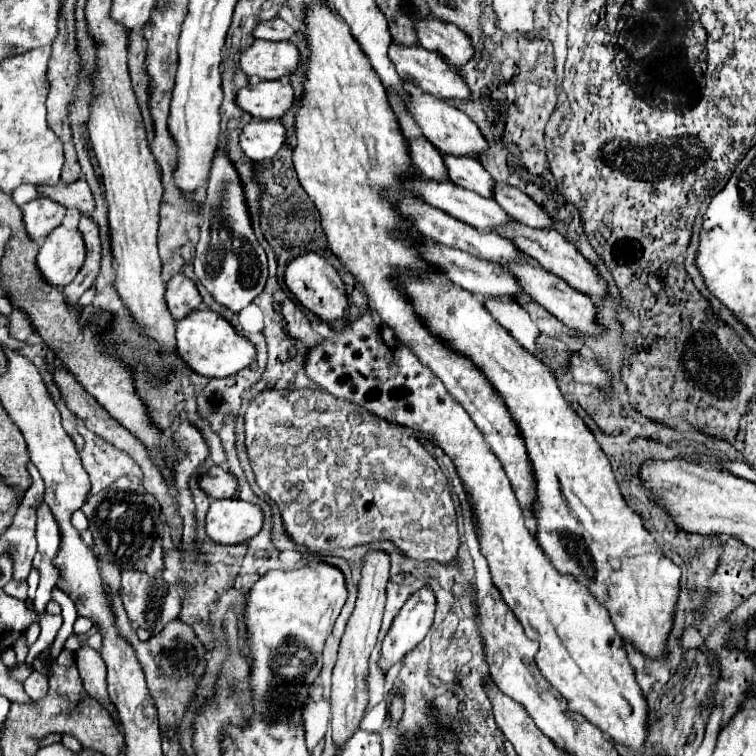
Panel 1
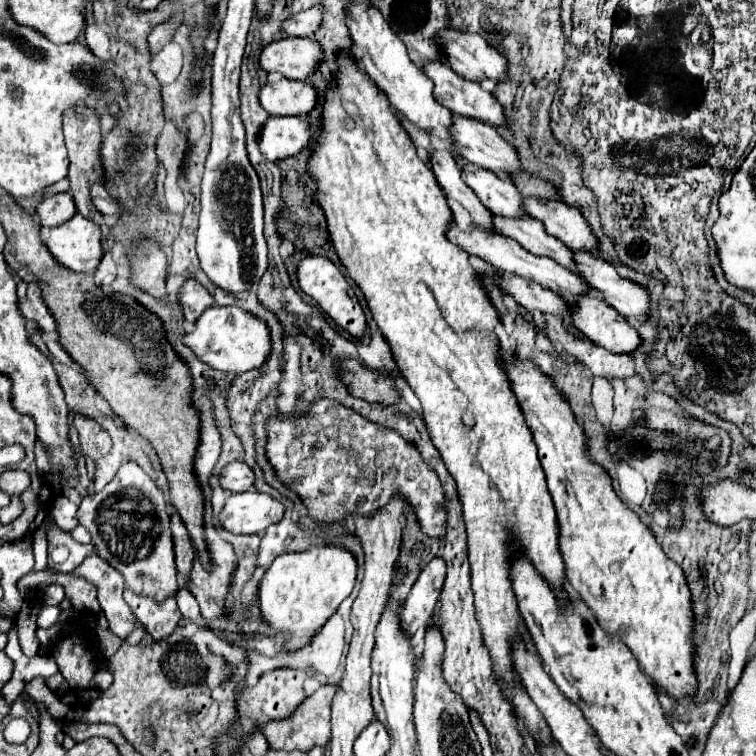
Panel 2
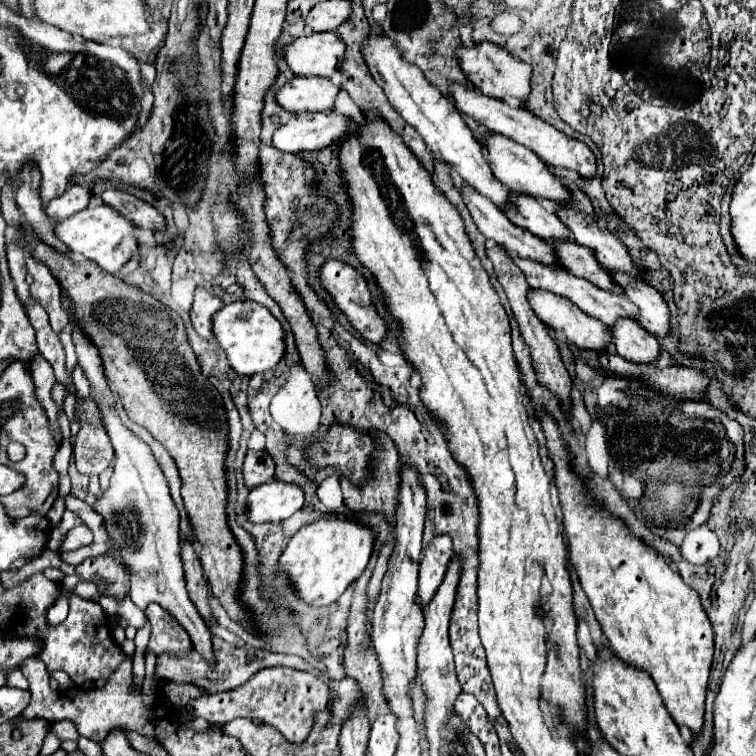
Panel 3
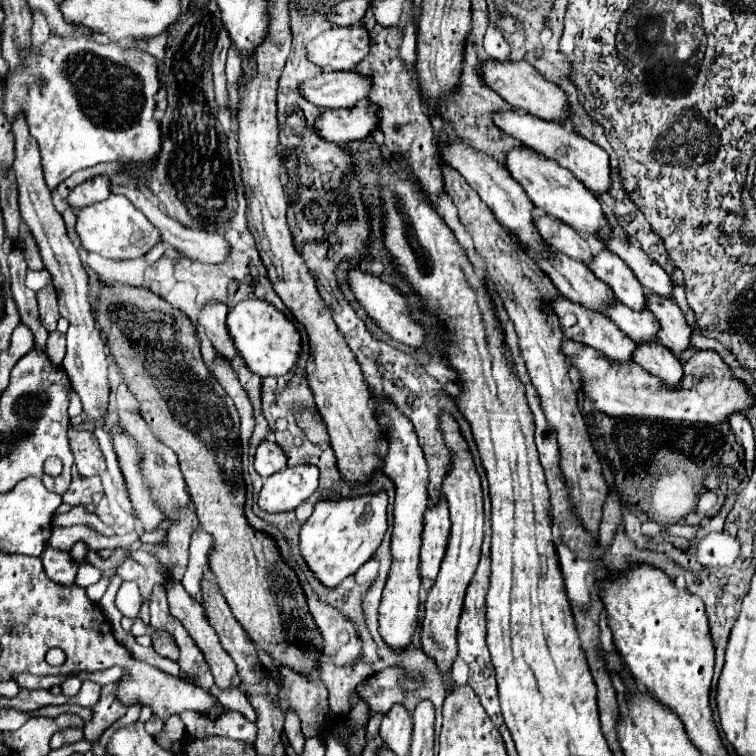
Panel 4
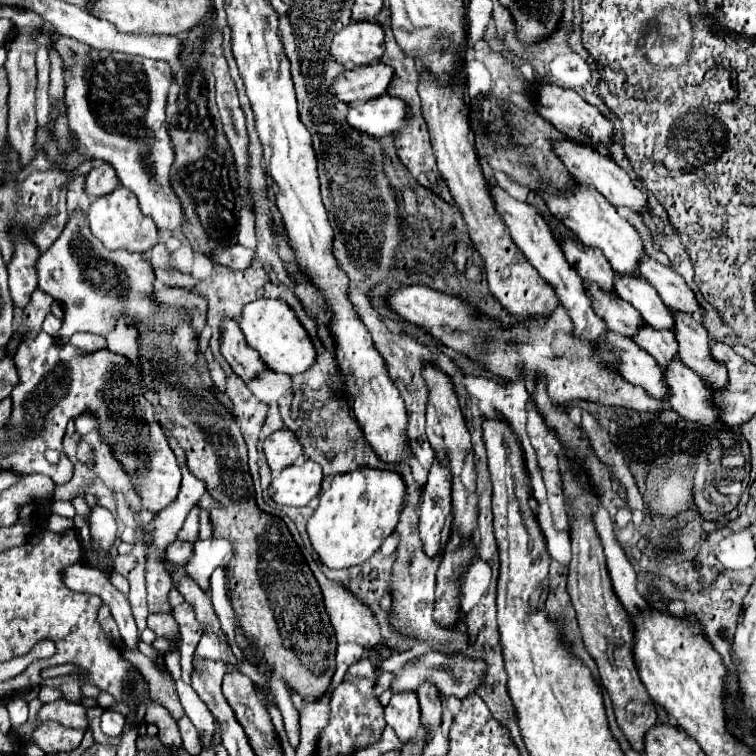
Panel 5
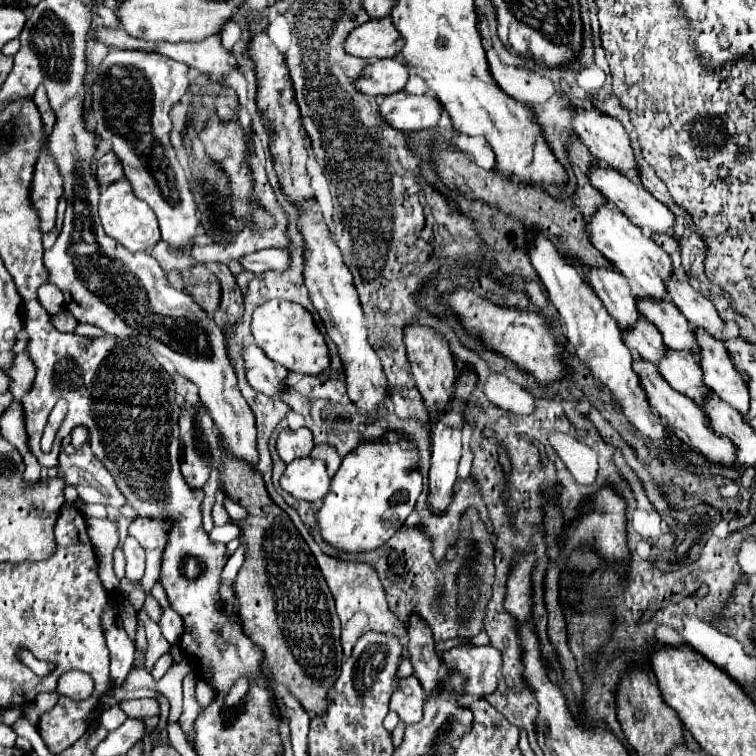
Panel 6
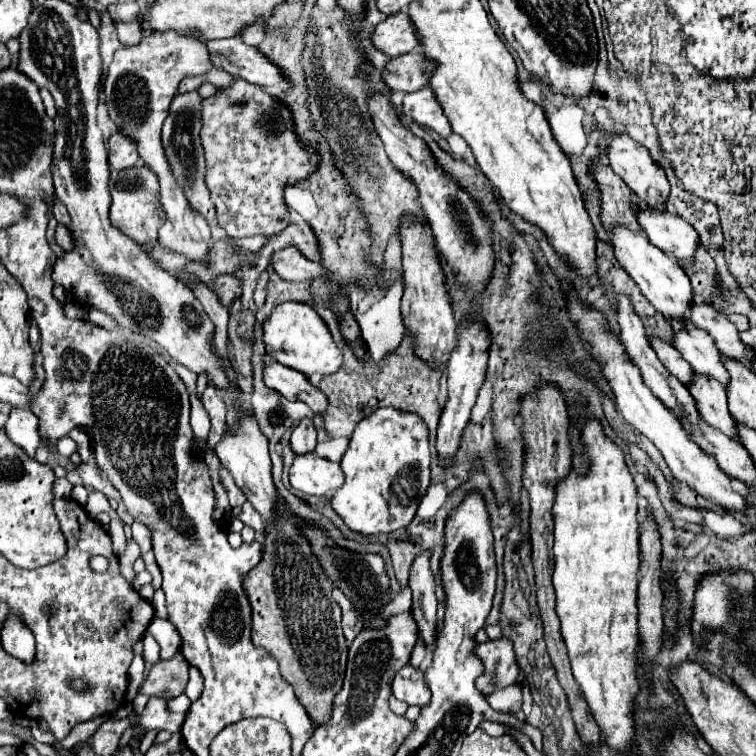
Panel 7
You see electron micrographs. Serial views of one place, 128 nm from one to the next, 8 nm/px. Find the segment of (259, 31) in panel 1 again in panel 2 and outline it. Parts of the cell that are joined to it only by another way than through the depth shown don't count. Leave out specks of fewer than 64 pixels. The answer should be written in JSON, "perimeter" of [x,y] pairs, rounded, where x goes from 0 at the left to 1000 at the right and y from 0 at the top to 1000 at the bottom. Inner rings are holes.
{"perimeter":[[[413,8],[392,21],[376,26],[376,45],[378,48],[415,48],[418,40],[426,34],[429,11]]]}

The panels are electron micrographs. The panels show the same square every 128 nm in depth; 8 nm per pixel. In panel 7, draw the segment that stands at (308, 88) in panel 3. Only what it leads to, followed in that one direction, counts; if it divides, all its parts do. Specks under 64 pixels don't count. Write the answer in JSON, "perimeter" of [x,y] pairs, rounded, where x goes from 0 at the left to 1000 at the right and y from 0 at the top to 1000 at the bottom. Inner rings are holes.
{"perimeter":[[[532,71],[513,82],[508,108],[519,122],[550,122],[566,111],[574,93],[574,79],[566,79],[561,71]]]}

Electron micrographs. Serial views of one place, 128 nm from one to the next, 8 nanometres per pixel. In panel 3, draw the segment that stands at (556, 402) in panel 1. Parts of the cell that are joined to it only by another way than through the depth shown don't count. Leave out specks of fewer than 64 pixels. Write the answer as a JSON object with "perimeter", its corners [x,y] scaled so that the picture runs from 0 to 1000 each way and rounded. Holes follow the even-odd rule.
{"perimeter":[[[717,550],[714,563],[733,611],[754,741],[807,857],[828,878],[860,892],[894,958],[923,971],[931,958],[931,926],[944,865],[942,825],[926,799],[923,783],[905,772],[899,759],[889,757],[868,728],[836,709],[817,685],[775,656],[770,635],[751,616],[751,598],[733,556]]]}

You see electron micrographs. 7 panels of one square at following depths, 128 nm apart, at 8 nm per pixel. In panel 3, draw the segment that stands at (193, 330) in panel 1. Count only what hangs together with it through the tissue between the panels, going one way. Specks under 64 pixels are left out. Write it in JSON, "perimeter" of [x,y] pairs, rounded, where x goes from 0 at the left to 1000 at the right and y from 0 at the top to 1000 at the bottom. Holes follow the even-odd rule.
{"perimeter":[[[317,397],[296,405],[283,418],[280,439],[286,444],[286,452],[302,468],[304,484],[320,497],[336,497],[341,492],[362,489],[378,468],[378,442],[370,423],[352,405],[333,397]]]}

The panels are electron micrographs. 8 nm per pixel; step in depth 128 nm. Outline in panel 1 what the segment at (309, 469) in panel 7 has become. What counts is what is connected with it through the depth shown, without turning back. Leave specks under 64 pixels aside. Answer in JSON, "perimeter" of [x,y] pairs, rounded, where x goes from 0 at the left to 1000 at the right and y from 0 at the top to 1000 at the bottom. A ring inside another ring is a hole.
{"perimeter":[[[317,659],[283,661],[272,683],[275,709],[291,720],[317,720],[336,712],[344,704],[347,690],[347,672]]]}

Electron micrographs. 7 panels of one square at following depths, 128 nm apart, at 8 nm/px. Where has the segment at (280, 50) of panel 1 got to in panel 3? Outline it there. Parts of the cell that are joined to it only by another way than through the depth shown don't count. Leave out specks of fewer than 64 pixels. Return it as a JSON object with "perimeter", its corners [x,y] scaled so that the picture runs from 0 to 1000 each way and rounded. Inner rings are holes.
{"perimeter":[[[444,42],[399,48],[376,66],[392,101],[442,101],[458,77],[458,58]]]}

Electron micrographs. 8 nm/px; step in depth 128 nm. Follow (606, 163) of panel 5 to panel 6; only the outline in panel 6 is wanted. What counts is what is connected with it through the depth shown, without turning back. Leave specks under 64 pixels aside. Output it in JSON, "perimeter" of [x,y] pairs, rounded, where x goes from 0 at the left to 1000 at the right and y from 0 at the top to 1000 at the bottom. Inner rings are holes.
{"perimeter":[[[788,220],[783,225],[780,241],[804,259],[804,265],[823,280],[828,283],[844,302],[849,302],[857,310],[889,310],[889,302],[894,296],[894,286],[876,270],[870,267],[854,249],[844,249],[841,241],[836,241],[833,235],[828,235],[825,230],[810,225],[810,222],[799,222],[799,220]]]}

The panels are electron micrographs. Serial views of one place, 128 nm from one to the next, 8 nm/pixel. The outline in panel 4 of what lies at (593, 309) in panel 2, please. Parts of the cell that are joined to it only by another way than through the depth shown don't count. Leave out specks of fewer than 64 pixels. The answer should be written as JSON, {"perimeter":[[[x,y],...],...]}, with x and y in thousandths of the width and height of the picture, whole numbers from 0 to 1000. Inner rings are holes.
{"perimeter":[[[873,452],[844,455],[839,479],[849,484],[857,495],[868,497],[884,516],[897,516],[905,503],[902,479]]]}

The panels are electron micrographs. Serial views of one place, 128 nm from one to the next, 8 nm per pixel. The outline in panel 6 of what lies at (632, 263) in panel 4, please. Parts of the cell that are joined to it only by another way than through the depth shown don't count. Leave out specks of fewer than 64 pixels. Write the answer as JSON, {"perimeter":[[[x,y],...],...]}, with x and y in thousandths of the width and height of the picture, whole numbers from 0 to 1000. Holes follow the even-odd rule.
{"perimeter":[[[889,370],[889,376],[884,376],[884,389],[918,434],[929,434],[942,444],[955,439],[958,426],[950,418],[944,402],[937,394],[931,394],[923,384],[918,384],[913,376]]]}

